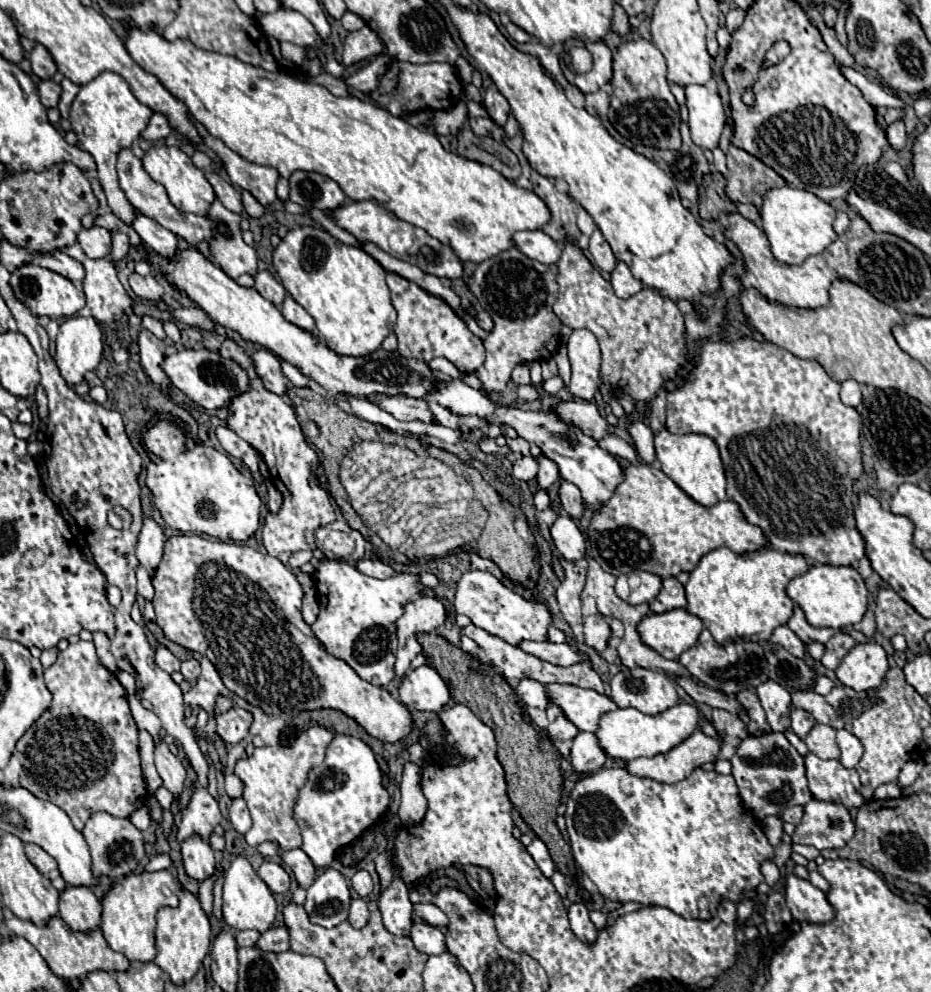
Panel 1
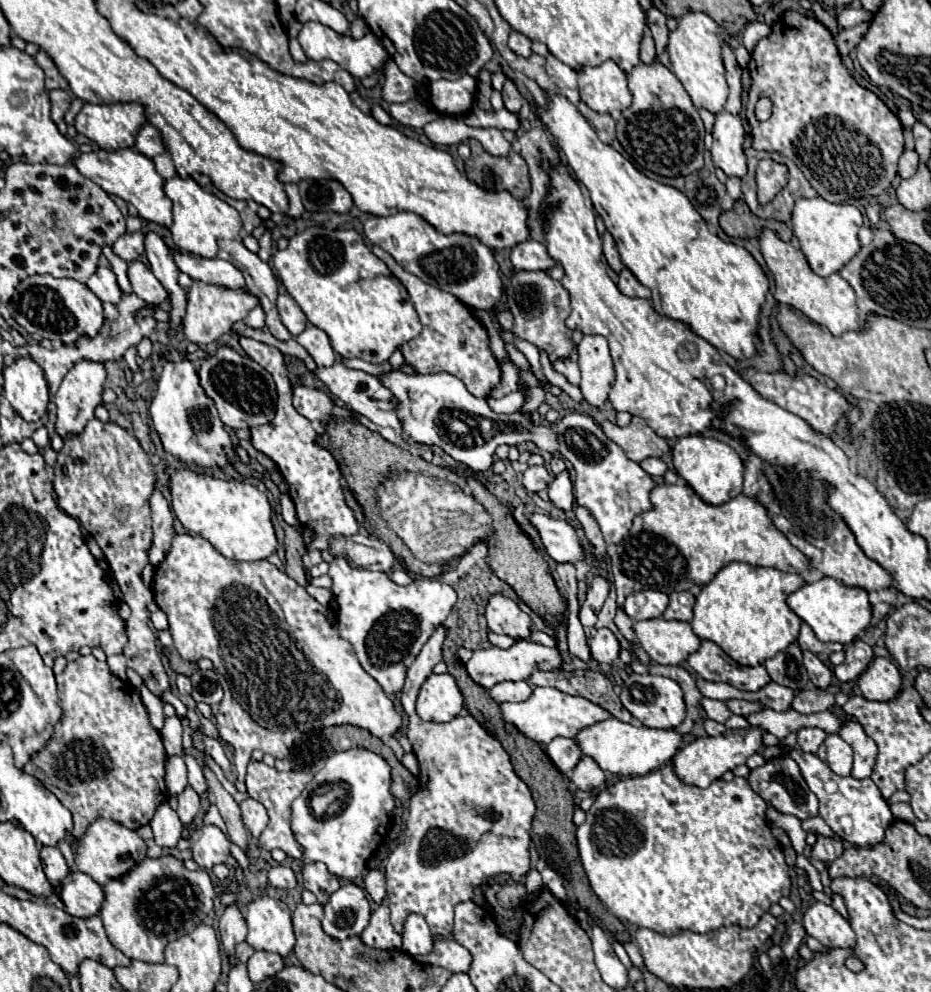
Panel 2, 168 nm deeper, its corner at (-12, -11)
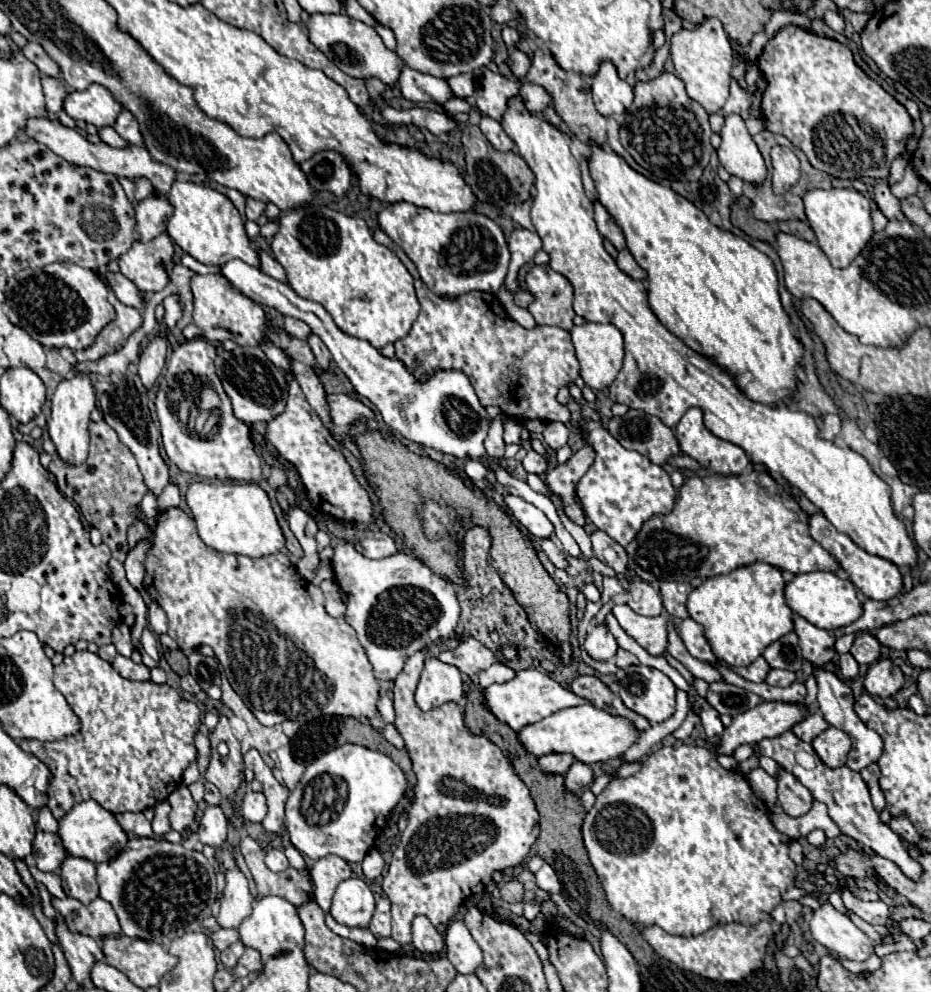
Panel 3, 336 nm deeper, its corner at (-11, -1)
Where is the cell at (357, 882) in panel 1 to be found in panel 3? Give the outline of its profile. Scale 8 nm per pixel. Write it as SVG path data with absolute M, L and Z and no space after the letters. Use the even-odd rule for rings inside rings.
M372 848L372 850L366 854L366 858L364 858L364 862L362 862L362 870L364 870L364 876L370 878L370 880L374 880L374 878L378 878L378 876L382 874L382 870L384 870L384 860L382 860L382 856L380 856L380 852L378 852L376 848Z

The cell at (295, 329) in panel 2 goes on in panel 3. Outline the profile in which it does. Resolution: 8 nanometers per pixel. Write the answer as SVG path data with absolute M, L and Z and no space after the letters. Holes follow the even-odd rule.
M284 316L284 330L288 334L300 338L300 340L306 340L308 334L310 334L310 326L306 322L300 322L300 320L292 318L292 316Z

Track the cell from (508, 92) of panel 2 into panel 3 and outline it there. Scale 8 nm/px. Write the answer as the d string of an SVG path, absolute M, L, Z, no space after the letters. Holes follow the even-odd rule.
M512 50L510 56L508 56L508 66L510 66L510 70L512 70L512 76L522 82L522 80L526 78L528 68L530 68L530 60L528 60L528 56L522 54L520 50Z

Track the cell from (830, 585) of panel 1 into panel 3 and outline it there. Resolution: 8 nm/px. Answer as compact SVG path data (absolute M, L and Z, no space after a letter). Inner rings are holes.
M808 572L808 574L796 574L794 580L790 584L786 584L784 588L784 596L786 596L786 604L800 614L802 618L806 618L810 624L824 628L824 630L838 630L844 628L848 624L852 624L854 620L858 620L862 616L862 604L856 596L856 588L848 578L842 578L834 572Z

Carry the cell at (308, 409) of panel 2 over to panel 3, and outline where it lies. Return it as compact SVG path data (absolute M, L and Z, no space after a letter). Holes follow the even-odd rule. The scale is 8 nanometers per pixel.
M326 394L326 404L330 412L330 420L335 425L335 433L347 433L350 424L356 422L360 416L372 418L374 412L364 406L360 400L350 398L348 394Z

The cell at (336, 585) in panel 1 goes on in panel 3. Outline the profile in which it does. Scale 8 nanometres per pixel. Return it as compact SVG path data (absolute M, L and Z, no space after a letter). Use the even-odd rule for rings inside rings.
M342 542L334 548L332 556L332 568L338 586L346 594L346 622L356 630L358 640L374 666L374 674L378 680L396 680L396 676L402 672L404 662L418 650L426 648L430 642L436 642L440 638L448 638L454 634L454 628L458 624L460 606L456 600L456 588L450 580L438 576L432 572L426 564L422 564L418 558L398 552L394 556L382 558L382 560L370 560L356 552L356 548L350 542Z

